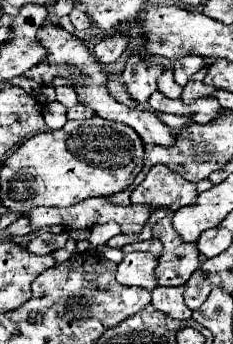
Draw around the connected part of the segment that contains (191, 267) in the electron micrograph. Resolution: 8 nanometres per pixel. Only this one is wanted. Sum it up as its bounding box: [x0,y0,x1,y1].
[152,217,199,287]

